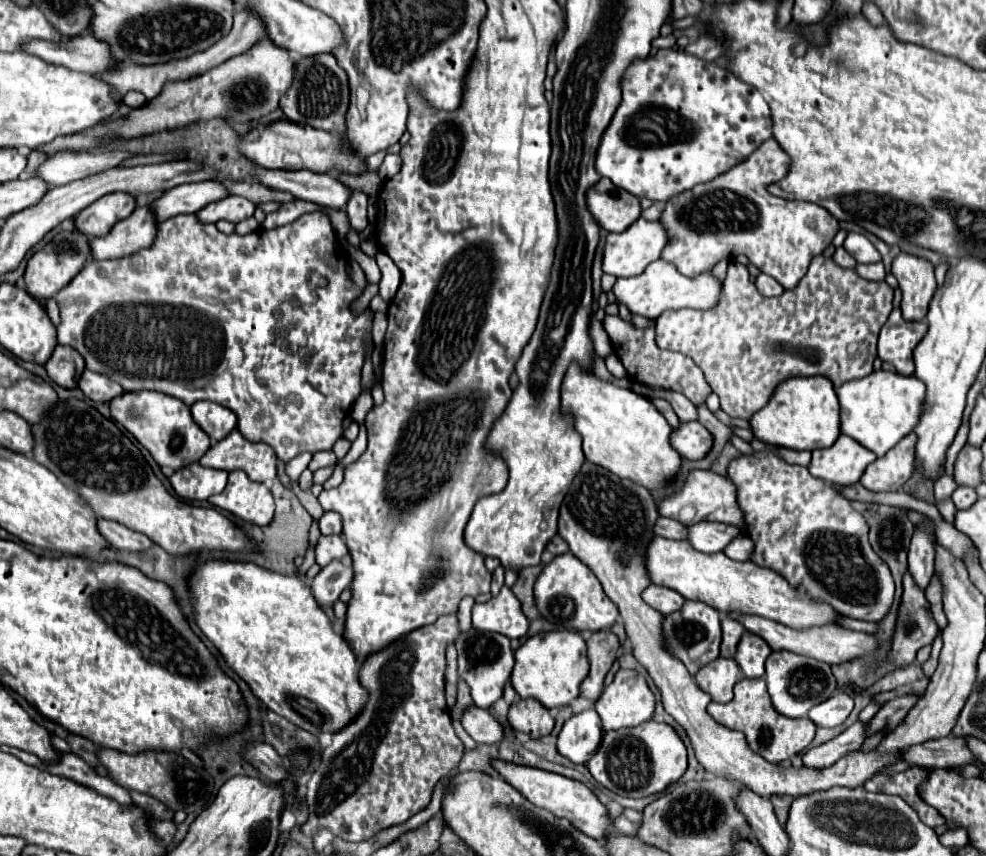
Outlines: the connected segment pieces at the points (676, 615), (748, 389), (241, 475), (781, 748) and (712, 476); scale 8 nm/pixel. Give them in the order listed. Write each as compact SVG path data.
M686 601L680 611L674 611L664 617L664 639L666 647L688 667L692 675L696 675L704 665L718 659L720 655L720 617L718 611L700 601Z
M814 257L800 283L772 299L758 293L742 263L730 261L720 303L710 311L676 309L662 313L662 317L656 319L656 345L660 349L688 355L702 369L708 385L712 385L712 391L720 397L722 411L726 411L730 417L748 421L768 403L776 385L790 377L822 375L828 377L834 387L840 387L850 379L866 377L876 359L878 333L890 311L892 287L886 281L866 281L858 277L854 269L836 265L830 257Z
M232 471L226 489L212 495L208 503L256 525L268 525L274 517L274 499L270 489L264 483L250 481L244 471Z
M740 679L734 687L734 699L730 703L710 703L708 705L708 713L722 725L726 725L728 729L736 729L742 731L746 735L746 741L750 745L750 749L754 749L758 755L762 755L766 761L770 763L782 763L786 759L790 759L792 755L798 755L800 751L804 751L810 741L814 739L816 733L816 725L808 719L788 719L780 713L776 713L776 709L770 703L770 695L766 691L766 681L760 679Z
M692 471L684 487L676 495L662 501L660 515L676 519L685 526L691 526L700 521L718 521L718 523L734 525L742 533L746 531L744 513L740 511L738 501L736 501L736 485L728 477L722 477L714 471Z

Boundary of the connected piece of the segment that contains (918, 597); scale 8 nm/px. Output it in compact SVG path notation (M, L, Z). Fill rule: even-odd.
M906 573L890 659L896 665L914 663L916 651L922 645L932 645L936 635L938 635L938 625L930 615L930 603L926 601L918 585L910 581L910 573Z

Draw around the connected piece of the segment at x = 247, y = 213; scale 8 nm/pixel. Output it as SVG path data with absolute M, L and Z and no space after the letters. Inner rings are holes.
M230 195L224 201L210 203L206 209L202 209L202 213L196 213L196 215L202 223L216 223L220 219L226 219L230 223L240 223L252 217L254 209L256 205L252 201L246 201L244 197L238 197L238 195Z

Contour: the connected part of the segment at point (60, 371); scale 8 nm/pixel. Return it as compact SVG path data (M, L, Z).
M58 345L44 367L48 371L48 377L56 385L60 385L64 389L74 389L74 387L78 387L78 379L84 371L84 361L76 349Z

